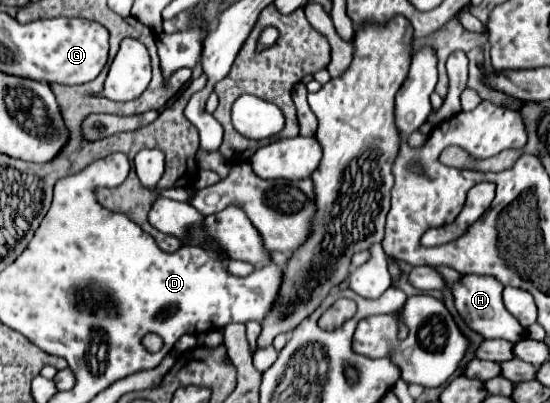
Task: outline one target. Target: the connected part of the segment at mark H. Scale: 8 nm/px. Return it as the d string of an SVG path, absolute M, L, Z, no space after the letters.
M463 275L457 283L451 283L447 287L453 293L453 303L459 317L465 319L465 323L469 323L471 331L483 335L483 339L505 339L505 341L517 343L517 339L525 337L525 329L521 327L521 323L505 309L503 299L501 299L503 285L495 277Z

